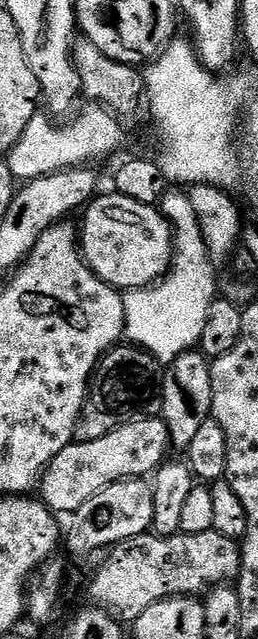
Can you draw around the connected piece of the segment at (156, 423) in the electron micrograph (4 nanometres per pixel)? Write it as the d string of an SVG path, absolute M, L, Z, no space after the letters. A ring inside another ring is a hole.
M158 416L128 421L109 431L109 435L93 439L93 443L75 441L47 464L47 470L39 478L38 496L52 513L73 514L113 483L154 474L168 456L170 443L169 431Z

